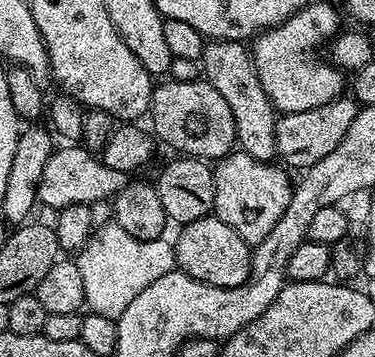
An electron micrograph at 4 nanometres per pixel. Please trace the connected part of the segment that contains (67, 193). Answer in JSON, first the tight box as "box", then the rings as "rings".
{"box":[36,143,129,211],"rings":[[[68,143],[53,148],[50,159],[46,159],[46,167],[42,167],[42,179],[36,184],[36,199],[41,206],[45,205],[51,211],[59,211],[71,205],[95,206],[96,201],[107,202],[115,197],[129,180],[129,174],[106,167],[97,154],[88,152],[79,144]]]}

